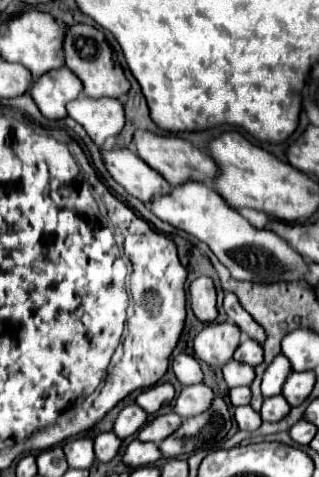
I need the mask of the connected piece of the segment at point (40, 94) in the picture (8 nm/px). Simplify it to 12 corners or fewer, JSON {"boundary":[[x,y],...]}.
{"boundary":[[65,65],[31,83],[29,95],[47,119],[67,117],[65,105],[83,91]]}

